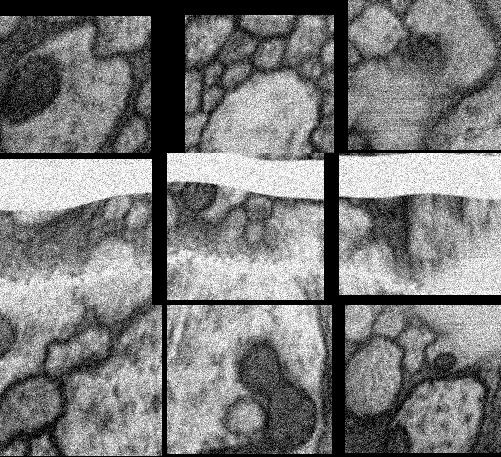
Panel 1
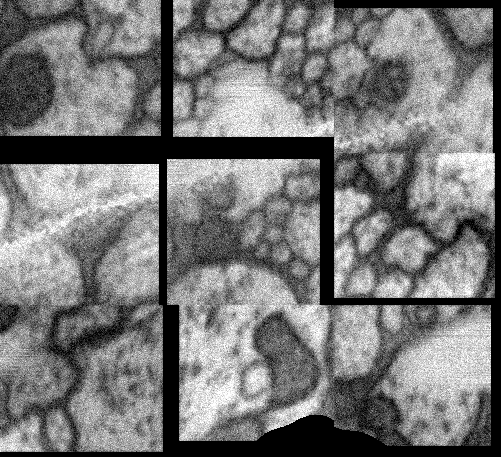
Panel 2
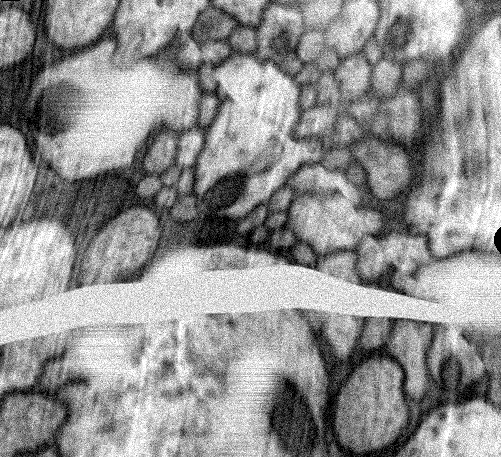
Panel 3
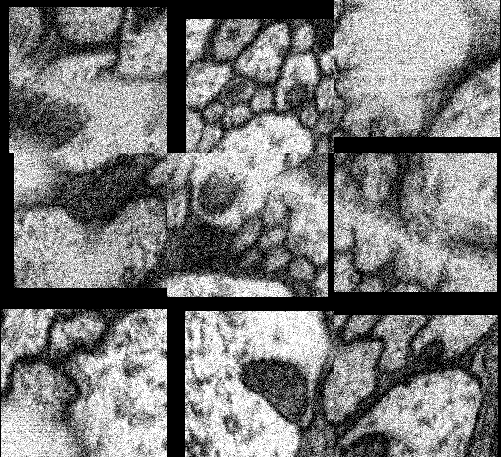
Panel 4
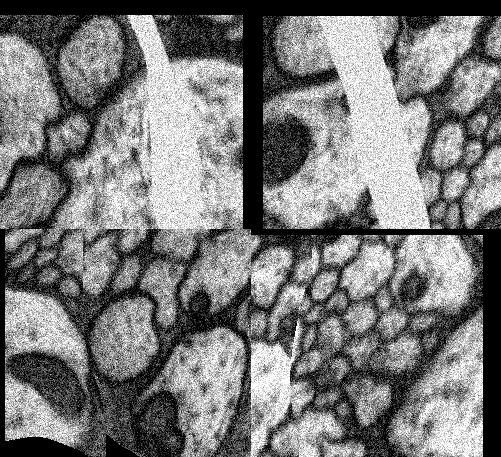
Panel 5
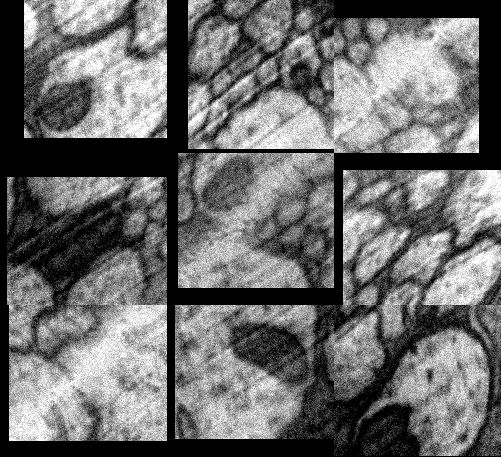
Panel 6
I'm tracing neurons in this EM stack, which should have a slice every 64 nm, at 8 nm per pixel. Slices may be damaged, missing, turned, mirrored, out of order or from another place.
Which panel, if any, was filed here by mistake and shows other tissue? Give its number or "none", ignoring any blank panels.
none

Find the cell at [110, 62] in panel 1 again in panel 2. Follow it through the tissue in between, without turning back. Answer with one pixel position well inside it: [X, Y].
[60, 107]

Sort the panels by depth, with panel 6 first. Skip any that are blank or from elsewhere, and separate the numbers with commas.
6, 4, 5, 3, 2, 1

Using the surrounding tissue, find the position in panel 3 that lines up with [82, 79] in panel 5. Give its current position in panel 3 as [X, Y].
[105, 267]

